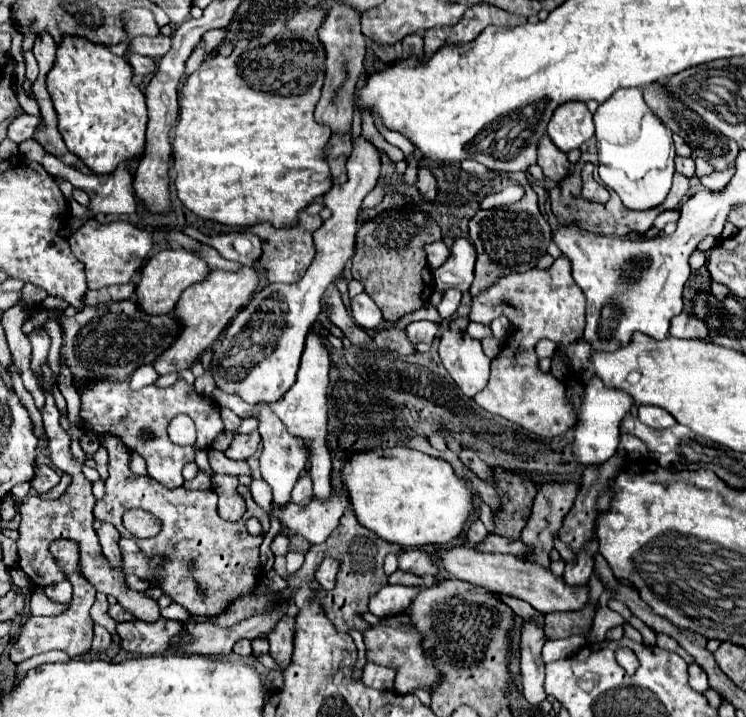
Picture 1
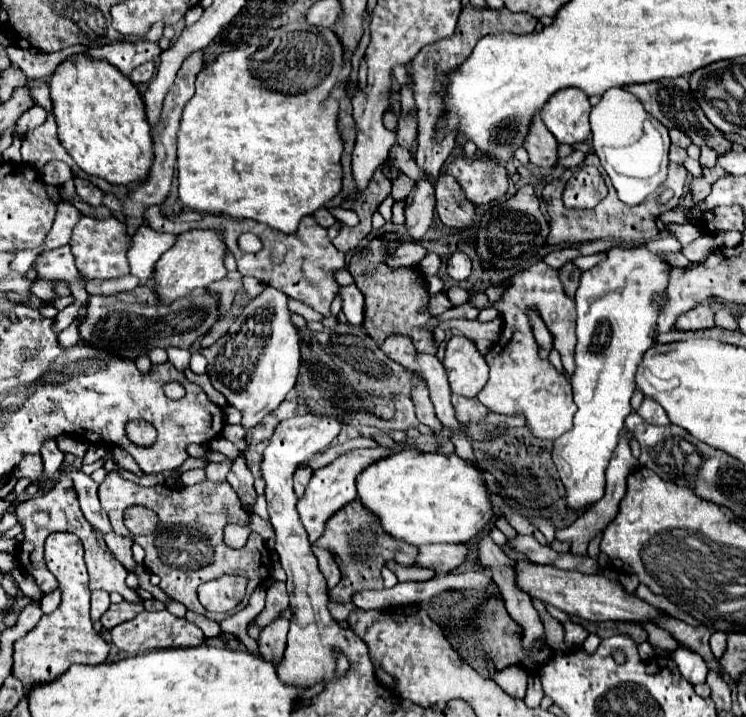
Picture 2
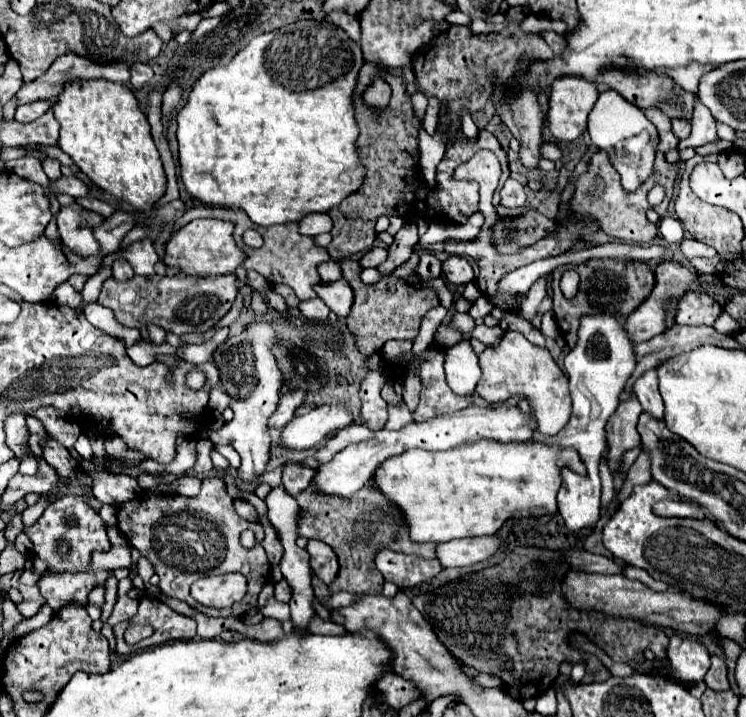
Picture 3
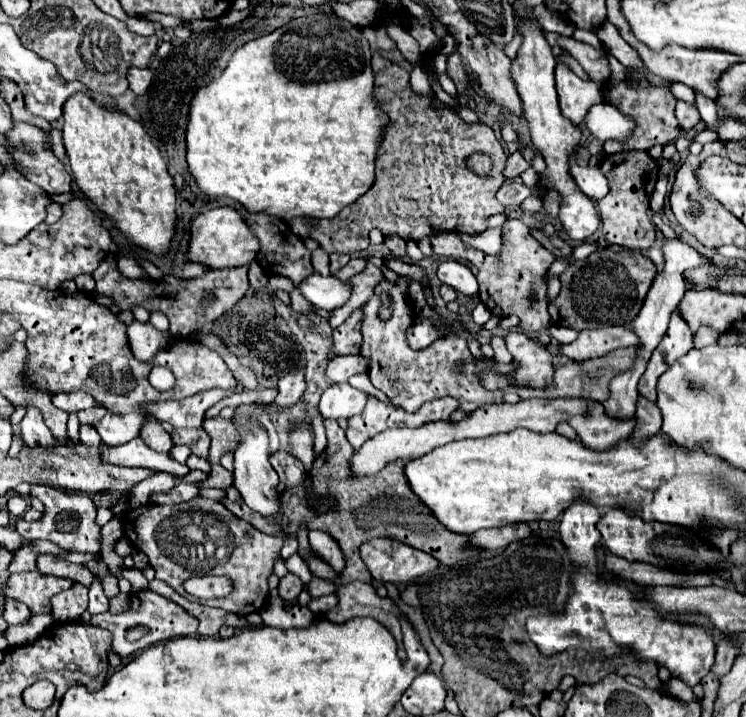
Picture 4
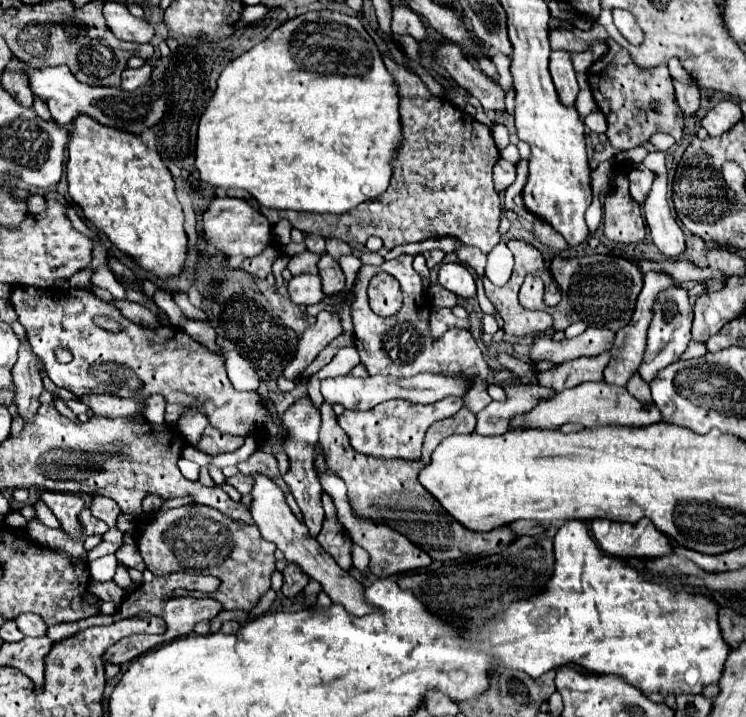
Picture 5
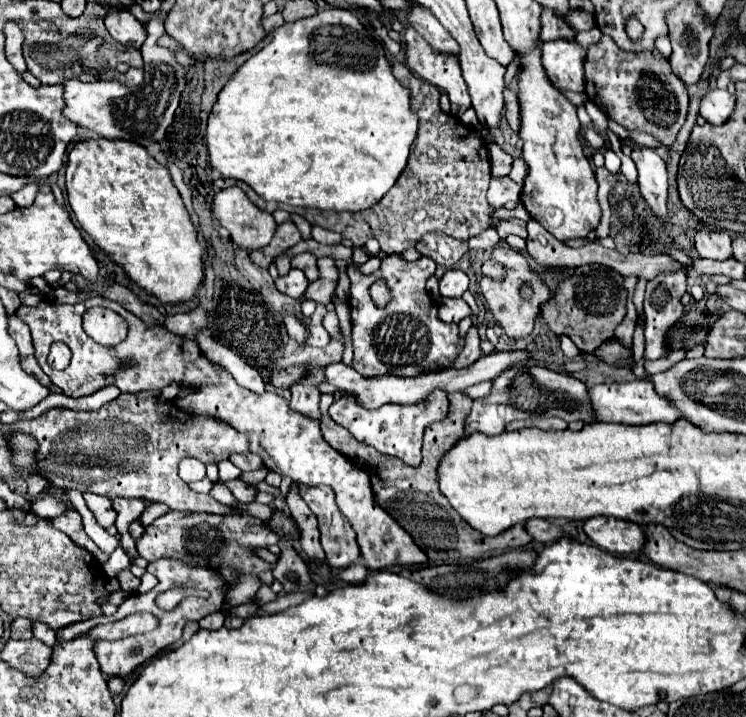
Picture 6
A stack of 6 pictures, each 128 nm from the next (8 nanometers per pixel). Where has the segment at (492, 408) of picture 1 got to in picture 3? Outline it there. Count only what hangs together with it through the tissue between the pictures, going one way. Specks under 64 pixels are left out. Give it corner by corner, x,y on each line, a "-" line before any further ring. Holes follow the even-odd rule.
506,332
502,342
496,348
488,348
480,354
482,378
476,386
476,392
490,404
502,404
510,398
526,398
534,418
538,422
538,430
546,436
558,434
570,420
572,400
568,392
568,376
558,368
554,358
546,348
538,348
530,344
520,332

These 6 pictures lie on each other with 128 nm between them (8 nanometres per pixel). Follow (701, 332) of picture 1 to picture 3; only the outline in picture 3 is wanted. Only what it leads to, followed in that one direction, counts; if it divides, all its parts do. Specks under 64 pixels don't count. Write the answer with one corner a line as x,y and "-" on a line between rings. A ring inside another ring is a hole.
688,292
682,302
678,304
676,324
692,324
692,326
712,326
714,320
720,316
722,306
716,302
714,296
706,292

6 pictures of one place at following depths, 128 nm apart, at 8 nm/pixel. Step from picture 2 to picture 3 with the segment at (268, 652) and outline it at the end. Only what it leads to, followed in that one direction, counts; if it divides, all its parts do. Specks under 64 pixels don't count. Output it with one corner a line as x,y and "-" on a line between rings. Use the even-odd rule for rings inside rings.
264,618
264,622
256,624
256,626
242,626
240,632
248,638
254,638
258,642
274,642
286,636
286,632
282,630
282,624
276,618

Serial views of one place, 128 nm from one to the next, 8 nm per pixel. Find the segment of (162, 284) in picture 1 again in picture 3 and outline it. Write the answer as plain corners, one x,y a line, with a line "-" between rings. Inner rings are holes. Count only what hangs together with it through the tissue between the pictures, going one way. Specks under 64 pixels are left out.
192,220
184,228
172,234
166,244
164,264
178,268
180,274
192,274
202,278
212,278
220,274
232,274
244,262
244,252
234,244
232,222
226,220

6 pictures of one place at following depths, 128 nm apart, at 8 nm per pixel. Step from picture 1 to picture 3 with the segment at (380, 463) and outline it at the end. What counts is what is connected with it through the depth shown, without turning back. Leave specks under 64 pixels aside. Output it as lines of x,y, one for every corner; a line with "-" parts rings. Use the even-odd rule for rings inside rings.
480,440
446,452
408,450
400,456
392,456
374,472
370,486
396,506
396,512
406,524
412,542
448,542
454,538
492,536
508,518
544,516
556,512
556,494
560,488
562,466
584,472
584,464
580,464
576,452
568,448
552,448
540,442
500,444

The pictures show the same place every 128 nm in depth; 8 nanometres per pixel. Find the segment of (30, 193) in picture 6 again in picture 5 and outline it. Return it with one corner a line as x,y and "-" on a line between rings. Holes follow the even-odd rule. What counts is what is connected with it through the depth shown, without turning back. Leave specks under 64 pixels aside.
32,194
28,198
28,208
30,208
30,214
42,214
46,210
46,198
42,194

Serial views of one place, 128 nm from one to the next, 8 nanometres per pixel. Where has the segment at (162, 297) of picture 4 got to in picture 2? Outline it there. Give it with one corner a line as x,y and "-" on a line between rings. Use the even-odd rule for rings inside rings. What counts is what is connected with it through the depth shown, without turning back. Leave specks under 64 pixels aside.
138,286
132,292
122,292
114,296
90,296
86,316
78,326
80,342
116,354
118,358
136,360
154,348
190,348
198,338
202,338
218,320
218,298
208,292
190,294
172,304
160,304
154,288

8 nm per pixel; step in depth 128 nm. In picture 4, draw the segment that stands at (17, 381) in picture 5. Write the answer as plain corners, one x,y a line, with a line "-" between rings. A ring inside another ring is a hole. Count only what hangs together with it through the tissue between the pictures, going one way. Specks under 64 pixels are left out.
36,408
26,410
26,416
20,422
20,428
22,428
22,436
28,442
28,446
40,446
40,448
54,448
56,446
56,438
52,436
48,426
44,424
40,410
36,410

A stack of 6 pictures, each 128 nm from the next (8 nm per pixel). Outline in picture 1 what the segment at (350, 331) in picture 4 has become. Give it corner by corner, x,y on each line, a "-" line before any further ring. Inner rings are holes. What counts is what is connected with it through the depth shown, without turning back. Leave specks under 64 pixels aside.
404,202
400,208
388,208
360,226
356,254
352,258
352,278
362,282
366,294
384,312
384,320
394,322
400,316
428,304
428,298
436,286
424,246
440,238
440,226
432,220
430,214
412,202

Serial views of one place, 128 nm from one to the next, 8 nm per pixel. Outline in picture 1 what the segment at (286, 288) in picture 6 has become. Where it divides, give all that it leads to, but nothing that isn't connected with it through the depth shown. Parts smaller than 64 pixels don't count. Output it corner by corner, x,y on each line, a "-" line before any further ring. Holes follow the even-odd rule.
360,294
360,296
352,298
350,302
352,302
352,318
356,320
356,324
360,328
372,330
382,322
382,312
374,304
374,300
370,300
368,294

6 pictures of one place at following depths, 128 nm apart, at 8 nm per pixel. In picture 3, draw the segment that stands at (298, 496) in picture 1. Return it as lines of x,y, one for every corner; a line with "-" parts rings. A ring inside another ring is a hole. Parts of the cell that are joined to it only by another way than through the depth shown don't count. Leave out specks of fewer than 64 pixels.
292,462
292,464
286,466
286,470
284,470
284,474
282,474
282,484
284,484
284,488
286,488
292,496
298,496
302,490
308,488
308,484
310,484
312,478
314,478
314,474
316,474
316,472
314,472
312,468
300,466
300,464

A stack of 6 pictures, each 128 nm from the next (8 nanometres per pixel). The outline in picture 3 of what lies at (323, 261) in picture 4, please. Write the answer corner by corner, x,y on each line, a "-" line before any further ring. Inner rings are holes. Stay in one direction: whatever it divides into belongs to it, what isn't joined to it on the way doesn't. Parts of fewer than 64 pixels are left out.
330,260
330,262
322,264
318,270
320,270
320,276
322,276
322,280
324,280
324,282
334,282
334,280
342,278
340,264
338,264
338,262
334,262
334,260

